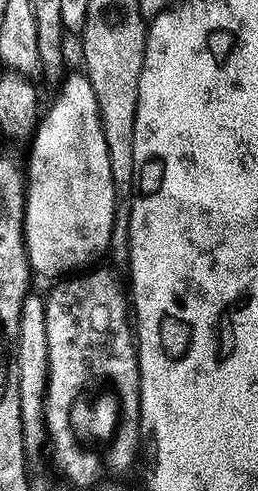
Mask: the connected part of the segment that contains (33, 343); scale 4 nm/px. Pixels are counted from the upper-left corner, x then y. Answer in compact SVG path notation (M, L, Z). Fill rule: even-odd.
M29 294L21 309L20 337L17 343L17 371L20 377L21 433L27 458L34 459L49 440L46 428L46 393L48 369L48 333L45 300Z

